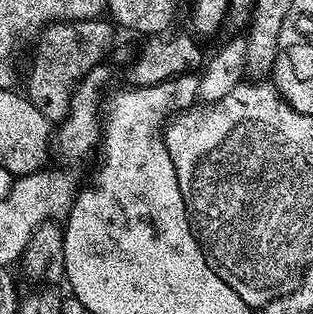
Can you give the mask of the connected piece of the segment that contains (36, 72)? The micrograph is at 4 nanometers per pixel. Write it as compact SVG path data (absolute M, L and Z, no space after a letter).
M103 18L49 22L37 37L34 55L24 87L26 96L48 121L59 123L68 112L71 91L91 69L106 58L114 39L113 24Z

